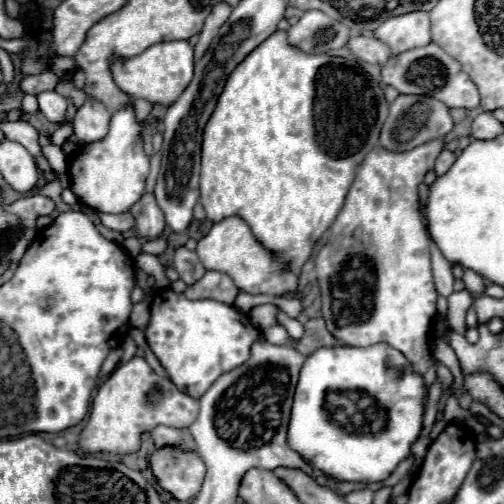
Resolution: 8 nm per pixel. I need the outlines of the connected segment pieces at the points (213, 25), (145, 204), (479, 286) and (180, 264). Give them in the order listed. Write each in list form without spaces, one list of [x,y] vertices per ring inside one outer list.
[[[220,1],[218,5],[214,5],[214,9],[212,9],[212,13],[208,15],[208,19],[206,19],[206,23],[204,23],[204,29],[202,29],[202,33],[200,33],[200,41],[196,43],[196,59],[200,59],[202,55],[204,55],[204,51],[208,49],[208,43],[214,39],[214,35],[216,35],[216,31],[226,23],[226,19],[230,17],[230,11],[232,11],[232,7],[228,5],[228,3],[224,3],[224,1]]]
[[[144,193],[142,199],[130,209],[136,219],[136,231],[144,239],[156,239],[164,229],[164,213],[156,205],[152,193]]]
[[[464,269],[462,281],[464,281],[464,285],[466,285],[466,289],[468,289],[470,293],[482,293],[484,287],[486,287],[484,279],[482,279],[478,273],[474,273],[472,269]]]
[[[178,247],[176,249],[176,253],[174,253],[174,269],[178,271],[180,279],[186,285],[196,283],[206,273],[206,269],[202,267],[198,255],[194,251],[188,251],[186,247]]]

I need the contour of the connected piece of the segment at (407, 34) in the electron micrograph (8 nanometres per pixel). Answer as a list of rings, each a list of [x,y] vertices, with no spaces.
[[[414,11],[408,15],[386,19],[374,31],[374,37],[388,45],[392,55],[400,55],[416,47],[426,47],[428,43],[432,43],[430,17],[424,11]]]

